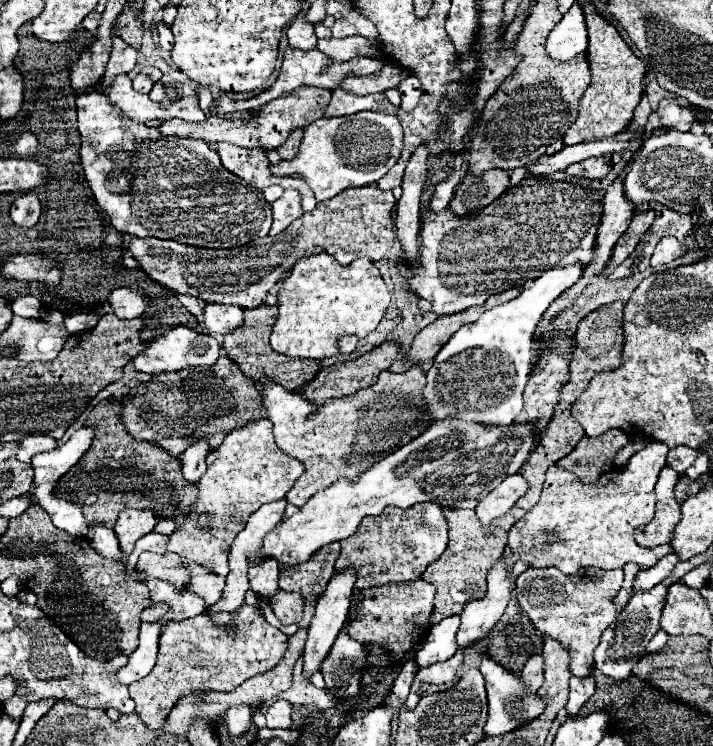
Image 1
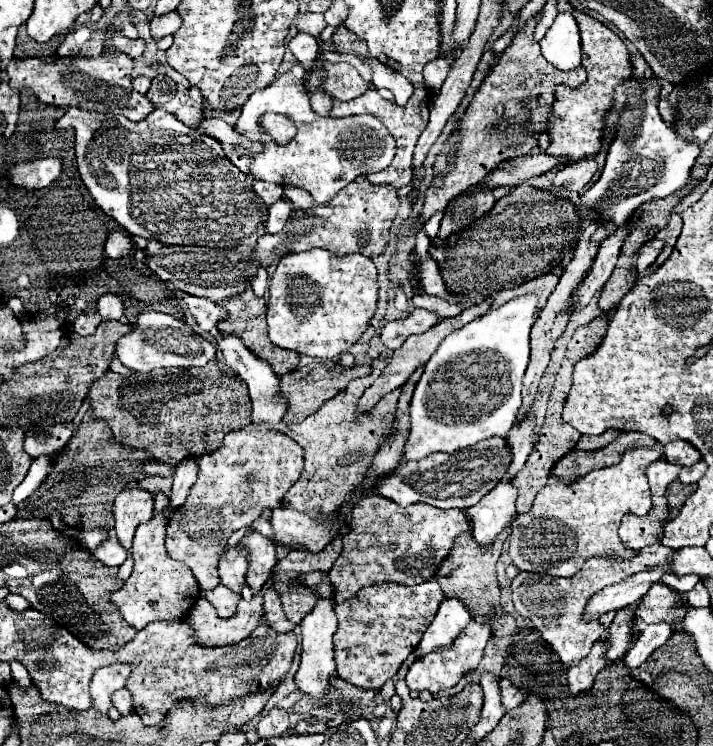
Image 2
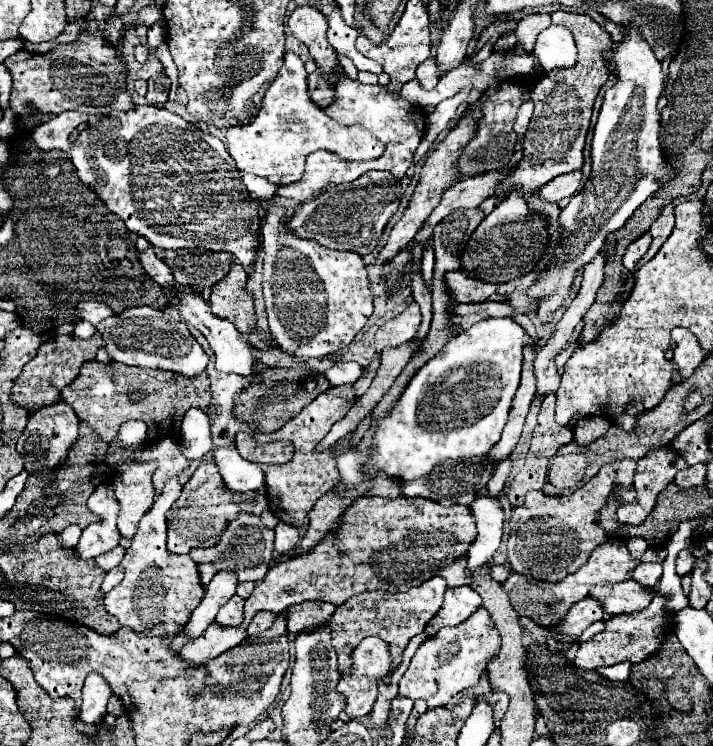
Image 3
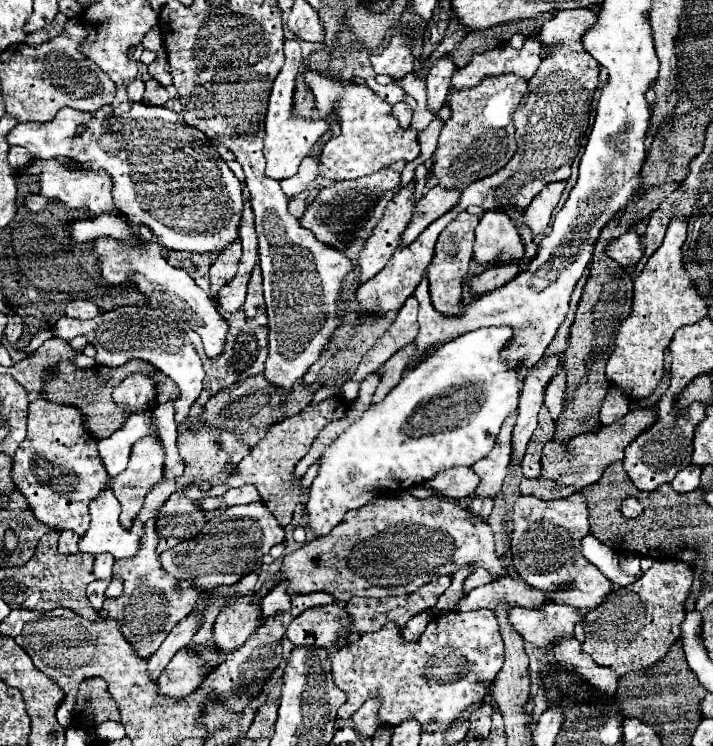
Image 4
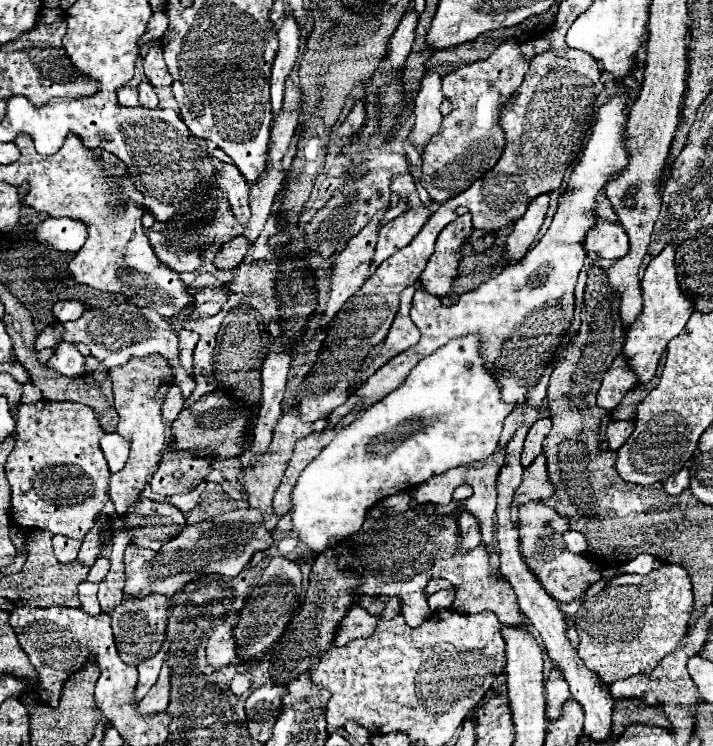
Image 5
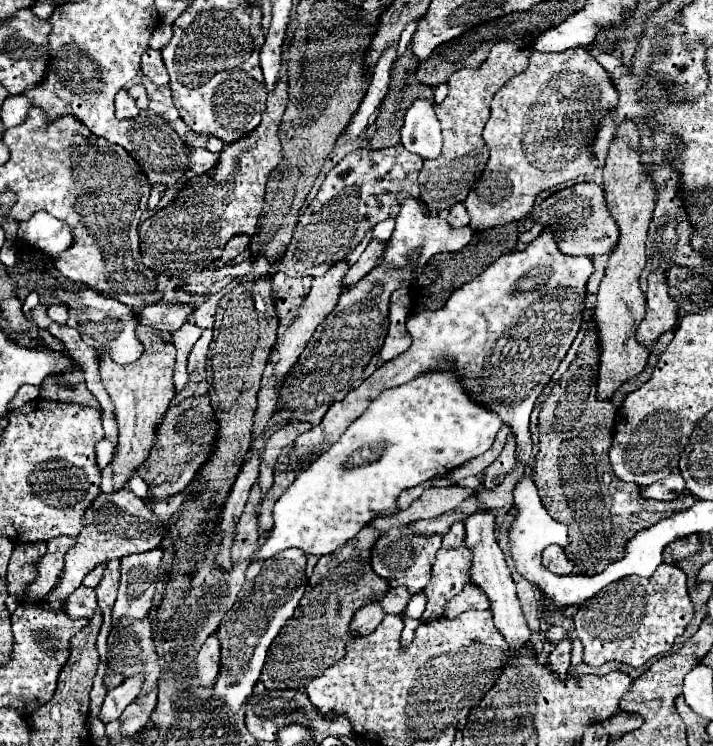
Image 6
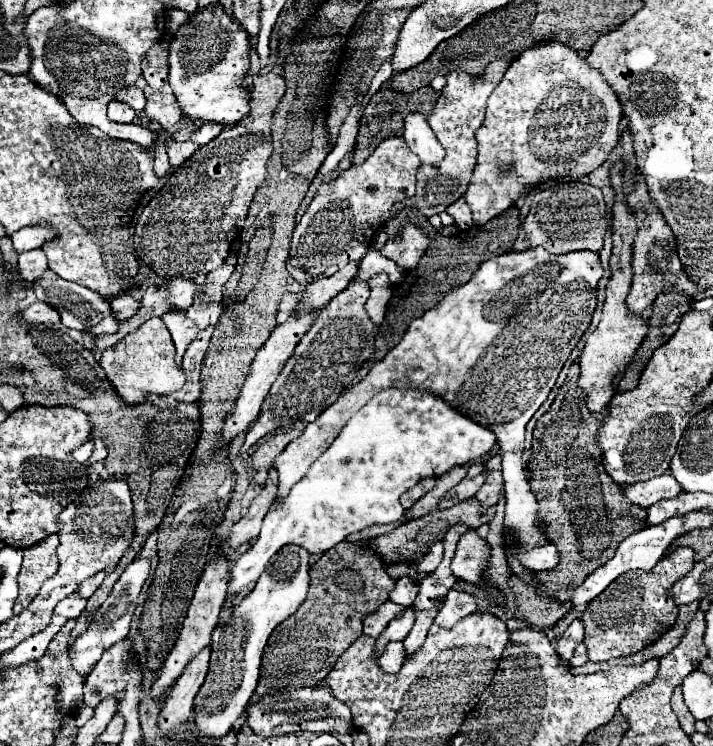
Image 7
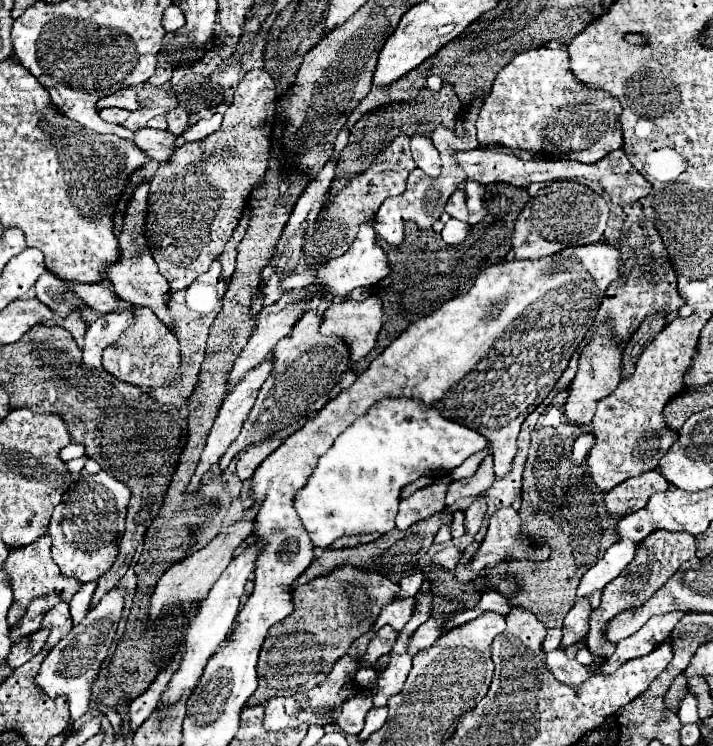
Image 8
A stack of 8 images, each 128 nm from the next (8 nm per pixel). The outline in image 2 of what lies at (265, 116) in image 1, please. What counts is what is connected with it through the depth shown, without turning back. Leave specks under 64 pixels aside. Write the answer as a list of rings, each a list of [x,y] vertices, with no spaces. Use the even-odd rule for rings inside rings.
[[[314,90],[310,94],[310,102],[312,102],[314,112],[318,112],[320,116],[328,116],[328,112],[332,108],[332,98],[328,94],[324,94],[322,90]],[[184,104],[182,108],[178,108],[174,114],[176,114],[176,118],[178,118],[180,122],[188,124],[190,128],[194,128],[194,126],[196,126],[196,122],[204,118],[204,116],[202,116],[202,112],[200,112],[198,108],[194,108],[194,106],[188,106],[188,104]]]

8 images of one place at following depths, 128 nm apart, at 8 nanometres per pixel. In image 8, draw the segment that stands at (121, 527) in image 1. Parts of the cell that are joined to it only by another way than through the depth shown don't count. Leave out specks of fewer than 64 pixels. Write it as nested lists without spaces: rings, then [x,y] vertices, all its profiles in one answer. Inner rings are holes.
[[[144,306],[134,308],[136,308],[136,324],[132,324],[128,332],[120,334],[116,346],[104,348],[102,354],[104,370],[108,370],[112,376],[116,376],[126,384],[134,384],[140,388],[150,388],[174,380],[174,376],[178,376],[180,370],[180,346],[176,336],[148,308]]]

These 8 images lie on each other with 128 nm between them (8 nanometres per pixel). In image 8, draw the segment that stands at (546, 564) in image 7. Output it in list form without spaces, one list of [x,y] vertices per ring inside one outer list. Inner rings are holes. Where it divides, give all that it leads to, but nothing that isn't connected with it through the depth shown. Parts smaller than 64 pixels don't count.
[[[500,508],[490,516],[488,532],[474,554],[474,558],[466,564],[472,570],[484,570],[496,566],[506,558],[528,558],[528,560],[546,560],[548,546],[538,540],[536,546],[528,542],[520,542],[520,518],[514,508]]]

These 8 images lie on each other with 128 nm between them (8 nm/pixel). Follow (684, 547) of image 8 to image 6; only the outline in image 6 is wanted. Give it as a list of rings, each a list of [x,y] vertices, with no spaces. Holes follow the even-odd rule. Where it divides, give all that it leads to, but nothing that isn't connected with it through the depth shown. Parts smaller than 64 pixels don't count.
[[[660,564],[650,578],[628,576],[616,580],[586,600],[574,616],[574,628],[584,644],[586,664],[602,666],[604,662],[618,660],[640,668],[650,658],[670,650],[676,636],[692,620],[692,614],[694,606],[688,598],[686,574],[676,564]]]

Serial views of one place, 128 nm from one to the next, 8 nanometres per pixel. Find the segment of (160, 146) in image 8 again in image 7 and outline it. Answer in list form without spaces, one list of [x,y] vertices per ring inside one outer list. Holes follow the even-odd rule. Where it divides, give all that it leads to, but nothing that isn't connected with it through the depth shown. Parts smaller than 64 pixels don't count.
[[[172,140],[172,142],[166,146],[166,150],[168,150],[170,166],[176,168],[176,166],[180,166],[186,158],[190,158],[190,156],[198,150],[198,146],[196,146],[194,142],[176,142],[176,140]]]

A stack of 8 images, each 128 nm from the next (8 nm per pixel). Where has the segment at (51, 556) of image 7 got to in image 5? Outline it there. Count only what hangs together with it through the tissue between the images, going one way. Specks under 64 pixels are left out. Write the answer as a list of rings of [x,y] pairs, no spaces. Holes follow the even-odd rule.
[[[64,536],[52,538],[52,548],[54,548],[54,554],[60,560],[60,564],[68,564],[68,562],[76,560],[80,544],[82,544],[80,540],[72,540],[72,538],[64,538]]]

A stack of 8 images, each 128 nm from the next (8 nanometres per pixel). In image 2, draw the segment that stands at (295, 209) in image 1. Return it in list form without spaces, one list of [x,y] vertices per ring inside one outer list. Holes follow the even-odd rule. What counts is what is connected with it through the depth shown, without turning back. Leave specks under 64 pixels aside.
[[[282,200],[272,204],[270,206],[270,216],[268,216],[268,232],[270,234],[278,234],[284,228],[284,224],[286,224],[288,214],[290,214],[290,208]]]

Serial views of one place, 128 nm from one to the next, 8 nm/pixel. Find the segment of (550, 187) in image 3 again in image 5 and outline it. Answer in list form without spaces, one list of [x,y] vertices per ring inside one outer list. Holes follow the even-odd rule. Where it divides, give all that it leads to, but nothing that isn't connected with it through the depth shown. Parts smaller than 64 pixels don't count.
[[[542,194],[530,202],[526,214],[520,220],[516,220],[514,230],[506,240],[506,256],[502,262],[516,262],[528,252],[544,222],[546,208],[548,208],[548,194]]]

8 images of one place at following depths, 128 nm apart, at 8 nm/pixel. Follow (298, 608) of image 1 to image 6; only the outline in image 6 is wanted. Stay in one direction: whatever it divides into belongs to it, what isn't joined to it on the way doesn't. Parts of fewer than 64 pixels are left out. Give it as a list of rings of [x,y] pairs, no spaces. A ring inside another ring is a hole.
[[[208,636],[204,646],[196,656],[196,674],[194,680],[200,686],[212,686],[220,668],[220,644],[216,636]]]

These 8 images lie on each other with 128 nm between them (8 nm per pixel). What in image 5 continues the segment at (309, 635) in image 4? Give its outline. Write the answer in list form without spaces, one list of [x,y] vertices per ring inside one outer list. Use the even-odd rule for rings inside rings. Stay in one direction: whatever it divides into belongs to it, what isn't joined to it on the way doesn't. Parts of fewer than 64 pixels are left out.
[[[358,604],[350,608],[350,612],[344,616],[344,620],[338,626],[336,632],[336,646],[348,644],[354,638],[366,638],[372,636],[376,630],[378,618],[372,616],[368,610],[362,610]]]

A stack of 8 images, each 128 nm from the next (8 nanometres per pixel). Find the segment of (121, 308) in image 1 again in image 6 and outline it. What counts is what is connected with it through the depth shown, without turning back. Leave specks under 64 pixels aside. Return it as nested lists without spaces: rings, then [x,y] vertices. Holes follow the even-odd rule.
[[[54,304],[54,306],[48,306],[46,308],[46,316],[54,322],[60,322],[60,324],[66,324],[68,320],[68,308],[64,304]]]

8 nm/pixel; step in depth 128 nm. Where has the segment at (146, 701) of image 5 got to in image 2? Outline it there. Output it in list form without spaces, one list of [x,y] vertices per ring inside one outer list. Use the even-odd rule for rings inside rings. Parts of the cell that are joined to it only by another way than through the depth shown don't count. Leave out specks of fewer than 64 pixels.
[[[368,494],[352,510],[350,530],[344,534],[344,548],[330,572],[300,574],[298,584],[316,588],[326,578],[334,588],[336,604],[352,598],[358,590],[370,584],[396,582],[402,586],[414,586],[436,574],[436,568],[446,560],[454,540],[462,532],[472,532],[472,522],[464,510],[440,510],[428,504],[412,504],[402,508],[394,500]],[[272,578],[264,584],[260,592],[254,594],[250,602],[240,600],[238,612],[228,620],[218,618],[216,610],[212,608],[212,604],[208,604],[208,600],[204,600],[204,596],[198,598],[192,612],[186,616],[188,624],[192,624],[192,630],[196,632],[196,642],[208,648],[218,648],[218,646],[236,644],[246,636],[250,636],[250,632],[262,620],[262,598],[268,588],[274,588]]]

